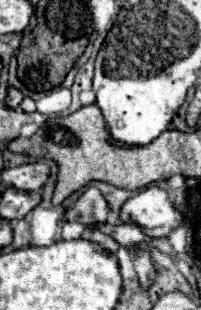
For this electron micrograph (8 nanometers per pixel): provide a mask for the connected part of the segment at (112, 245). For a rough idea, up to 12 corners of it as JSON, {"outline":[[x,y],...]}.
{"outline":[[90,229],[82,239],[104,247],[110,253],[118,251],[118,245],[110,235]]}

